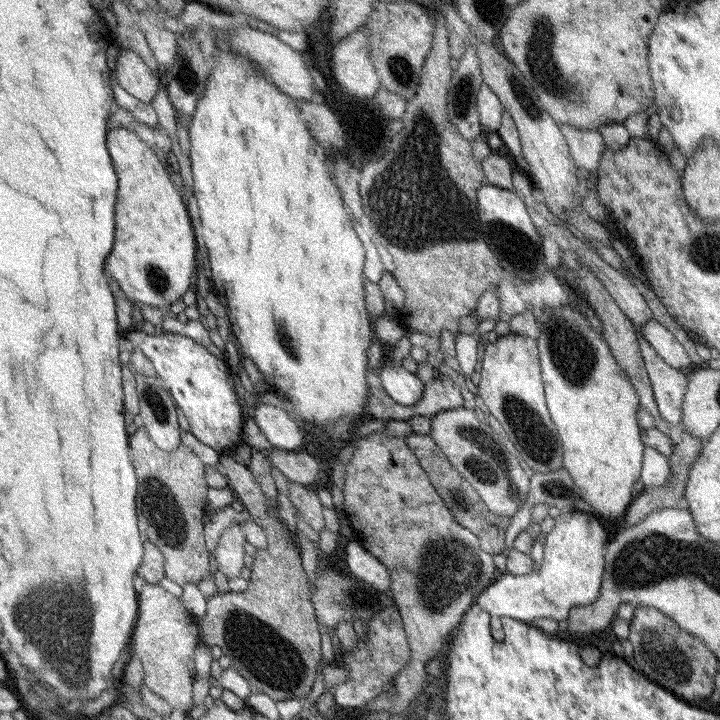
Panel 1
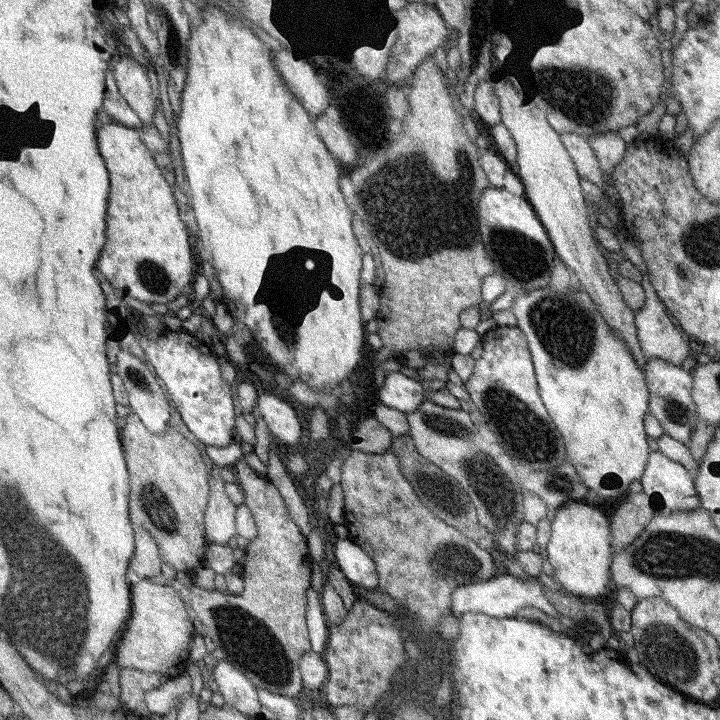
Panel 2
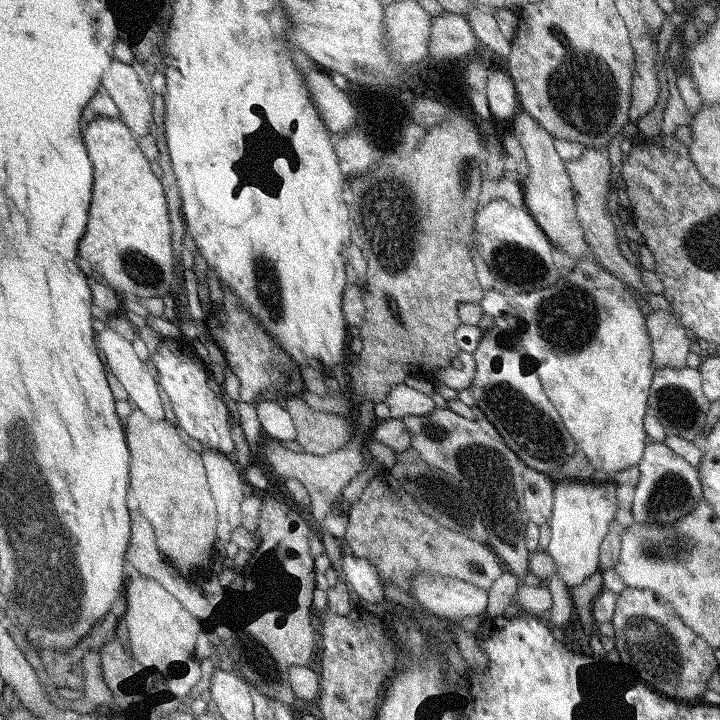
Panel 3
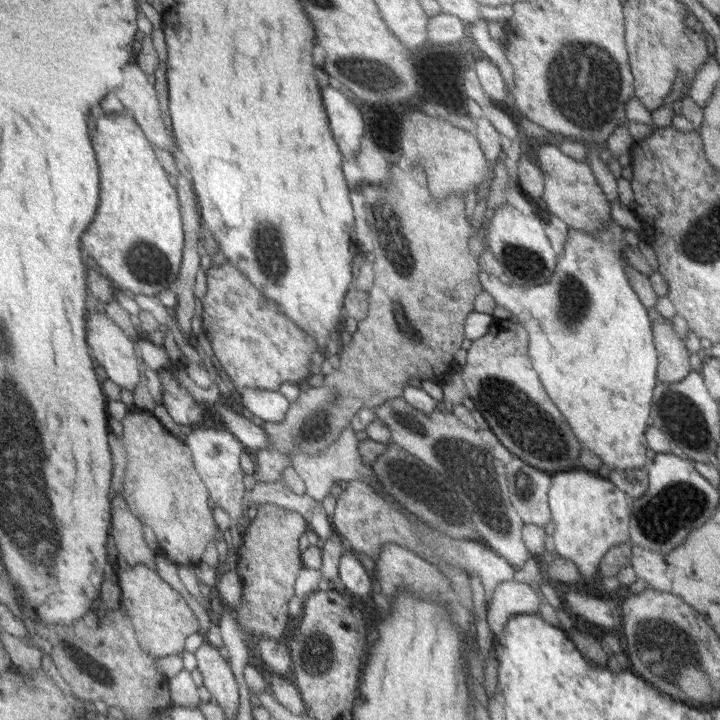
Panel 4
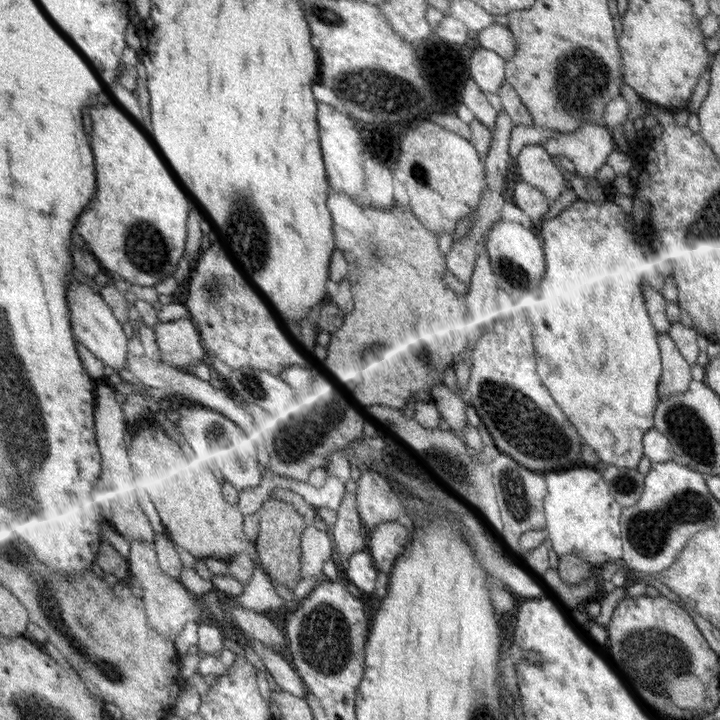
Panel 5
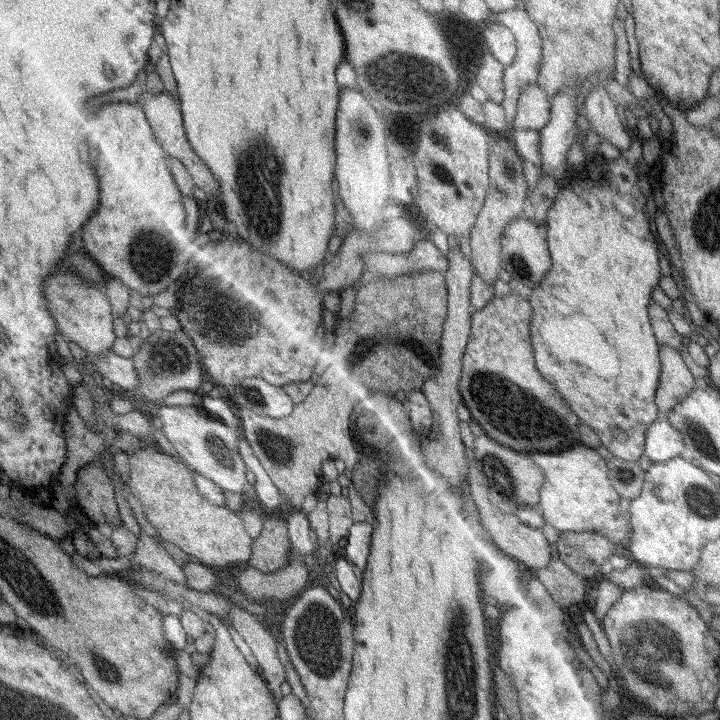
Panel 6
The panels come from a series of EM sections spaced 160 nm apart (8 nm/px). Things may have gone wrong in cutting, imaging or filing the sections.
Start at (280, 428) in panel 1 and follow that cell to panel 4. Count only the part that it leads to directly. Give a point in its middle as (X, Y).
(269, 406)

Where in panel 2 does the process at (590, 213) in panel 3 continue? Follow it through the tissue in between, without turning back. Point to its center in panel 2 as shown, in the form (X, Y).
(609, 149)

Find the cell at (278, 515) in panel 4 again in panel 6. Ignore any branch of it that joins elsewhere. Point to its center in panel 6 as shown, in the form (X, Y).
(269, 550)

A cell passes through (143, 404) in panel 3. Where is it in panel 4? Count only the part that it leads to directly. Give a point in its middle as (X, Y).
(106, 343)

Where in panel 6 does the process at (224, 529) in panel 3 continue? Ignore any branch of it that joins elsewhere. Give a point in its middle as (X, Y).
(203, 440)

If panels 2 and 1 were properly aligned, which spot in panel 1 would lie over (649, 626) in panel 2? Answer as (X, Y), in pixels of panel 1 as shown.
(643, 627)

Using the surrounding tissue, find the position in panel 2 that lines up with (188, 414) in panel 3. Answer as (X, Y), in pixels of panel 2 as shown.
(185, 410)

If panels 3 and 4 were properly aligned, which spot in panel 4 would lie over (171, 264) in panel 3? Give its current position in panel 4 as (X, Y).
(182, 268)

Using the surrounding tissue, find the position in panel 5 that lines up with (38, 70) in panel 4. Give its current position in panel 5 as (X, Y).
(42, 64)

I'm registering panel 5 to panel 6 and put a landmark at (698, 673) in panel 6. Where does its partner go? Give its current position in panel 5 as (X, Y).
(700, 680)

